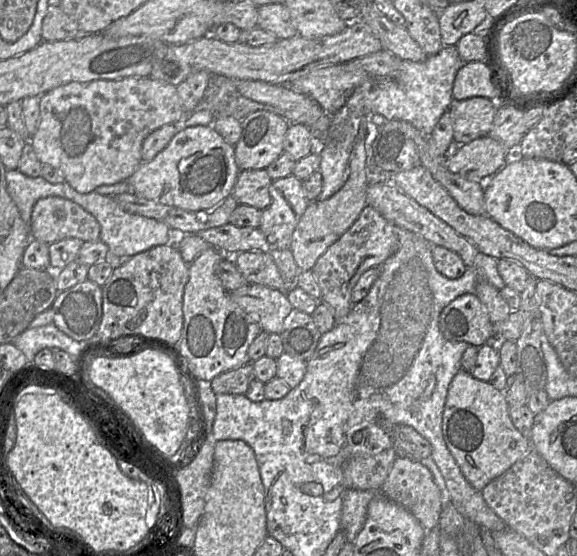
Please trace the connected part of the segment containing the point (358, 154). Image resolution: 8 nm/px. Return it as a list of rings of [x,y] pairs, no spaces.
[[[361,121],[349,162],[348,179],[343,187],[331,197],[309,202],[305,212],[293,231],[290,250],[300,271],[311,270],[318,258],[337,241],[357,220],[367,204],[368,186],[367,157],[370,135],[366,134],[366,121]]]

